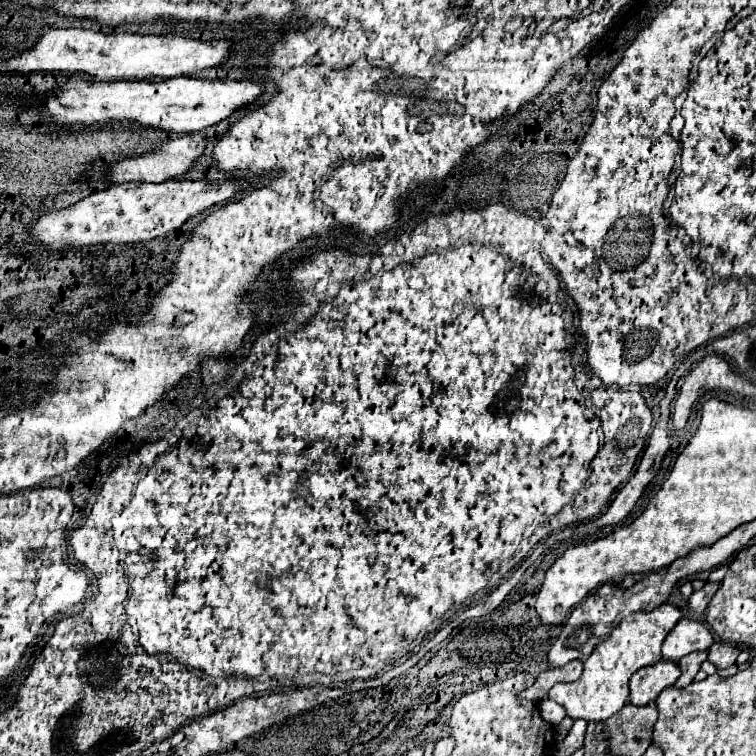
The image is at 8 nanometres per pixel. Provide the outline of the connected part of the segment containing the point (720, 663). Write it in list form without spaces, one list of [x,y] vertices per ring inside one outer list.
[[[714,642],[708,650],[708,660],[716,666],[716,670],[726,670],[732,664],[736,664],[736,658],[740,654],[740,648],[726,642]]]

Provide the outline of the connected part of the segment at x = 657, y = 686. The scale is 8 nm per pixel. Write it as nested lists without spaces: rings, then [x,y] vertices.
[[[660,660],[648,668],[640,668],[630,678],[630,704],[646,706],[658,698],[658,694],[672,686],[680,676],[676,662]]]

